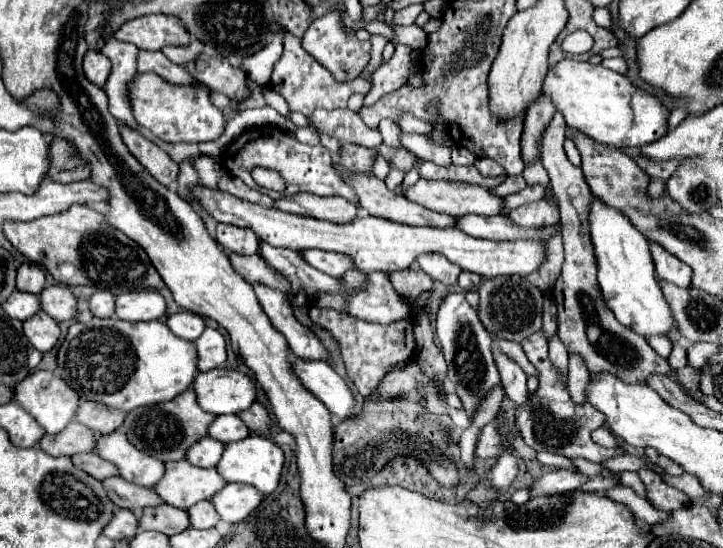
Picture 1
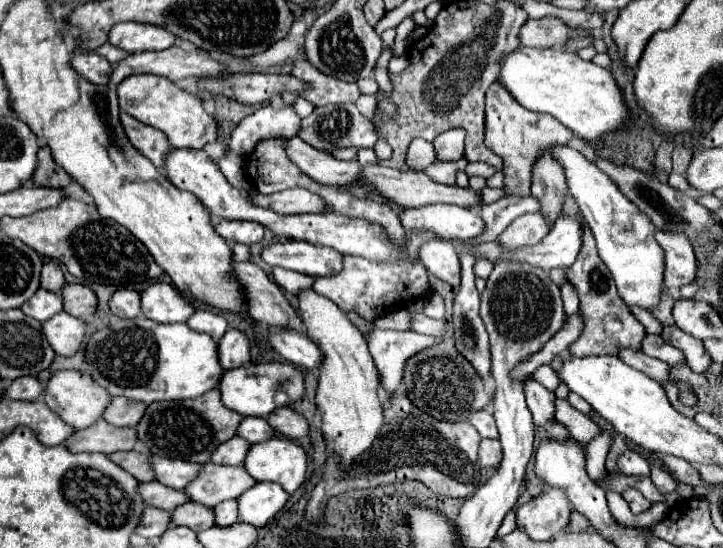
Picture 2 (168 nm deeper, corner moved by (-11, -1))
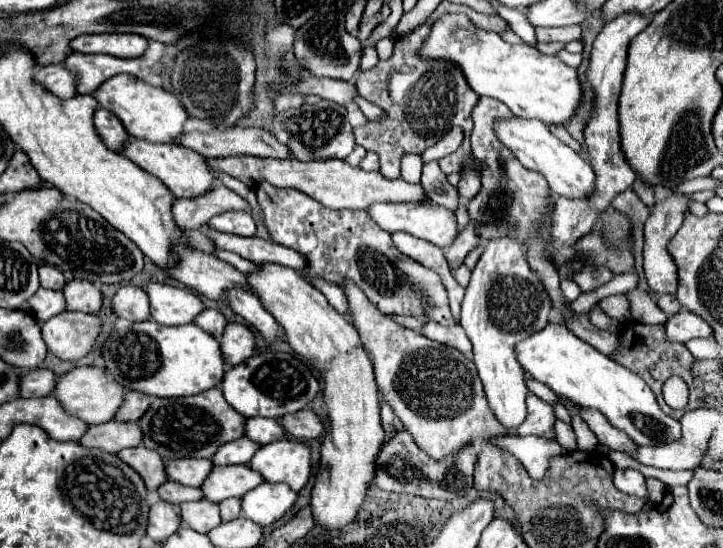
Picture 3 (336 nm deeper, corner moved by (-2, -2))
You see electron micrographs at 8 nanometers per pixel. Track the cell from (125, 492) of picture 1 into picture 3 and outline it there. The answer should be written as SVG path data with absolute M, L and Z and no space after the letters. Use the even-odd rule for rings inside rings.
M166 481L164 485L158 487L158 495L162 501L172 503L172 505L180 505L180 503L198 501L203 498L203 493L198 487L184 487L172 481Z

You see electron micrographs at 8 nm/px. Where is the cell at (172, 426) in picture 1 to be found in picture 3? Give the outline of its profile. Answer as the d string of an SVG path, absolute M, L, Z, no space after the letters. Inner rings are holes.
M218 387L192 397L178 397L178 399L154 397L150 409L140 417L138 425L142 427L142 445L156 451L162 459L176 459L176 457L210 459L220 445L244 435L244 417L226 403Z

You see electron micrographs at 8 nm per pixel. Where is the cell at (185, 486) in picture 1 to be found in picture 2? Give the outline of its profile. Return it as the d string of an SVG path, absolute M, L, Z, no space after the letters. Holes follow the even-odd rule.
M207 462L193 480L185 492L191 496L193 502L205 504L205 506L215 506L223 500L229 498L239 498L241 492L249 490L255 486L255 478L249 476L245 468L235 468L235 466L219 466L213 462Z

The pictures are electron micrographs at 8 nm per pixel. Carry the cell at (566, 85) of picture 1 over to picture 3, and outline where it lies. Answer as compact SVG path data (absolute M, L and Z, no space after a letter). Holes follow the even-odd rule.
M446 15L436 21L420 55L448 59L460 65L466 81L478 95L494 97L522 119L538 119L546 125L566 125L582 103L582 85L578 71L558 57L540 53L528 45L510 45L498 33L482 31L464 15Z

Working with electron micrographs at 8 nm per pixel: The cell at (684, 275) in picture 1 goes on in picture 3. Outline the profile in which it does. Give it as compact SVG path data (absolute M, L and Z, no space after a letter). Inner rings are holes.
M672 195L662 203L656 203L652 209L652 215L648 217L644 225L644 273L648 279L648 285L654 293L676 293L678 289L678 267L672 261L672 255L668 253L668 243L672 241L674 233L682 225L682 217L688 209L688 201L684 195Z

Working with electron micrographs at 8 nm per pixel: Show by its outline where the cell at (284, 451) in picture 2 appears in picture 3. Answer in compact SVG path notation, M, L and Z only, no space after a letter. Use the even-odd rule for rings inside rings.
M292 439L274 441L254 453L250 469L258 471L268 483L286 483L292 491L300 491L310 477L310 449Z

